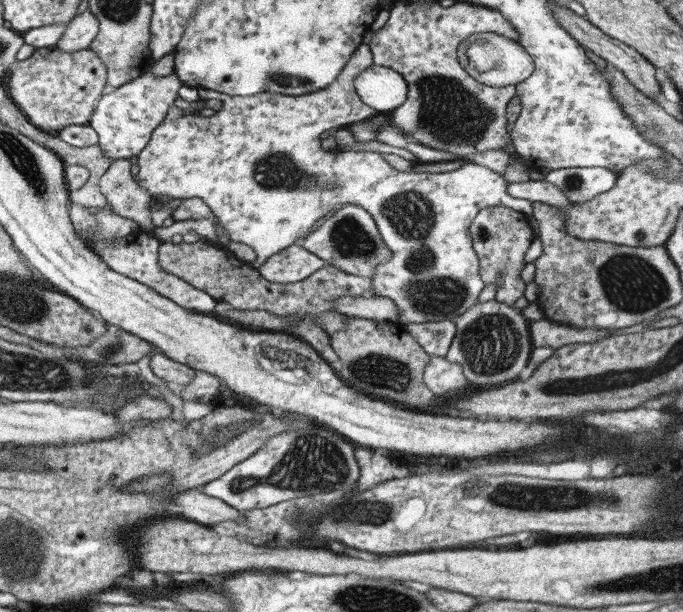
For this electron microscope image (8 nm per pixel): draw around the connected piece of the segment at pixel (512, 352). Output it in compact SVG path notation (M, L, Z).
M495 299L476 302L456 316L454 336L445 358L461 365L462 374L475 388L488 389L511 382L530 358L528 322L509 305Z

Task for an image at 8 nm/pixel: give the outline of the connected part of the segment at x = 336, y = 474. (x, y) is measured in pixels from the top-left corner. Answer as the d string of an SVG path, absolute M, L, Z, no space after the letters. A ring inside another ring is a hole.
M293 416L293 421L291 430L268 438L261 449L233 465L219 478L201 485L200 491L239 511L338 490L351 492L358 479L358 464L349 441L311 420Z

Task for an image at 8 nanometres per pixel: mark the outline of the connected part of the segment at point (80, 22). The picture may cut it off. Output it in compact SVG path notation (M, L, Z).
M85 10L67 22L65 32L52 48L68 53L87 49L97 31L97 19Z

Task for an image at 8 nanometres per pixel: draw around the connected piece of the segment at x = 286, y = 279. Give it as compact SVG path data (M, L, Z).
M293 244L266 258L259 265L258 273L269 282L291 284L319 272L324 266L320 258L300 244Z

